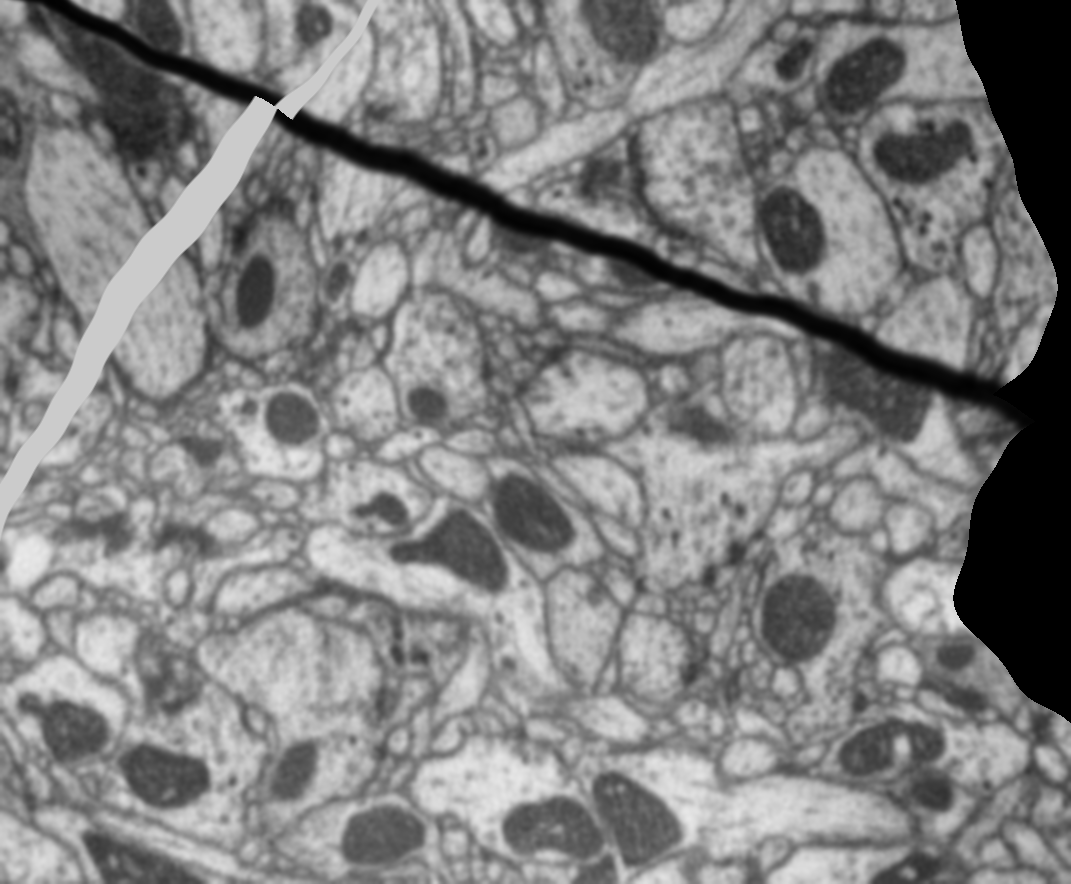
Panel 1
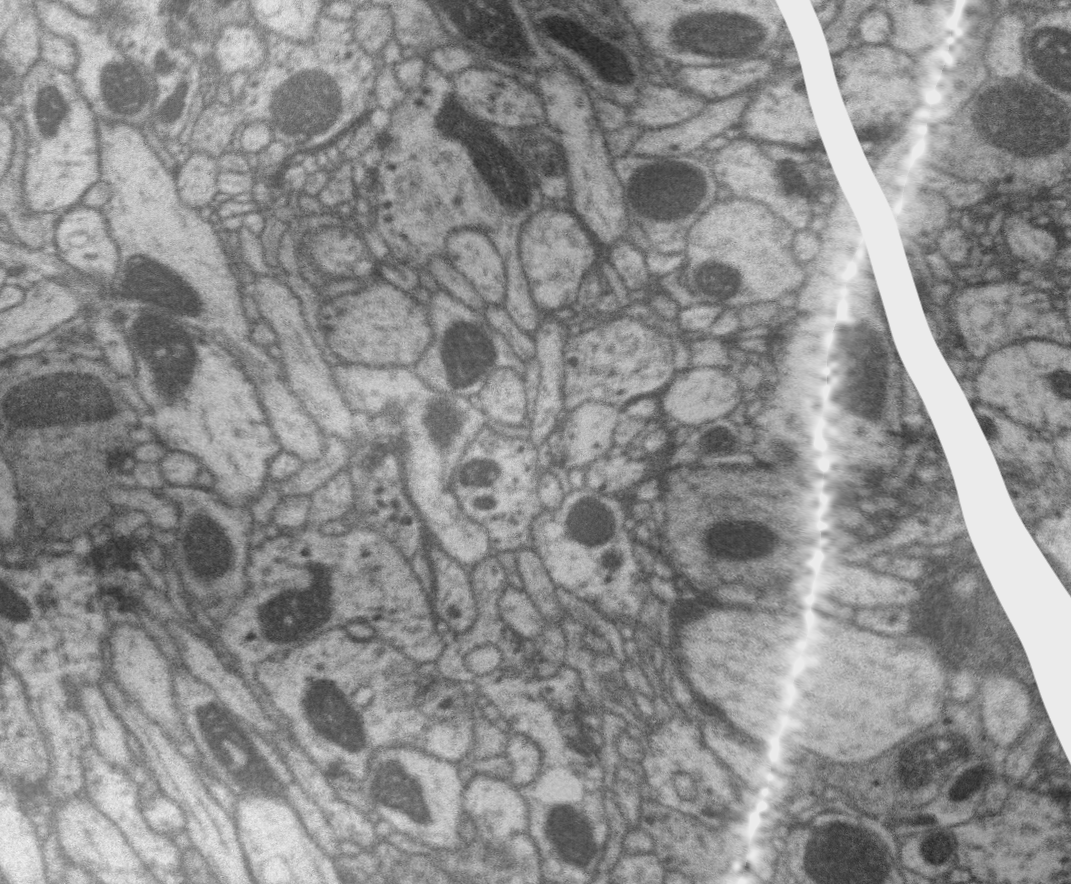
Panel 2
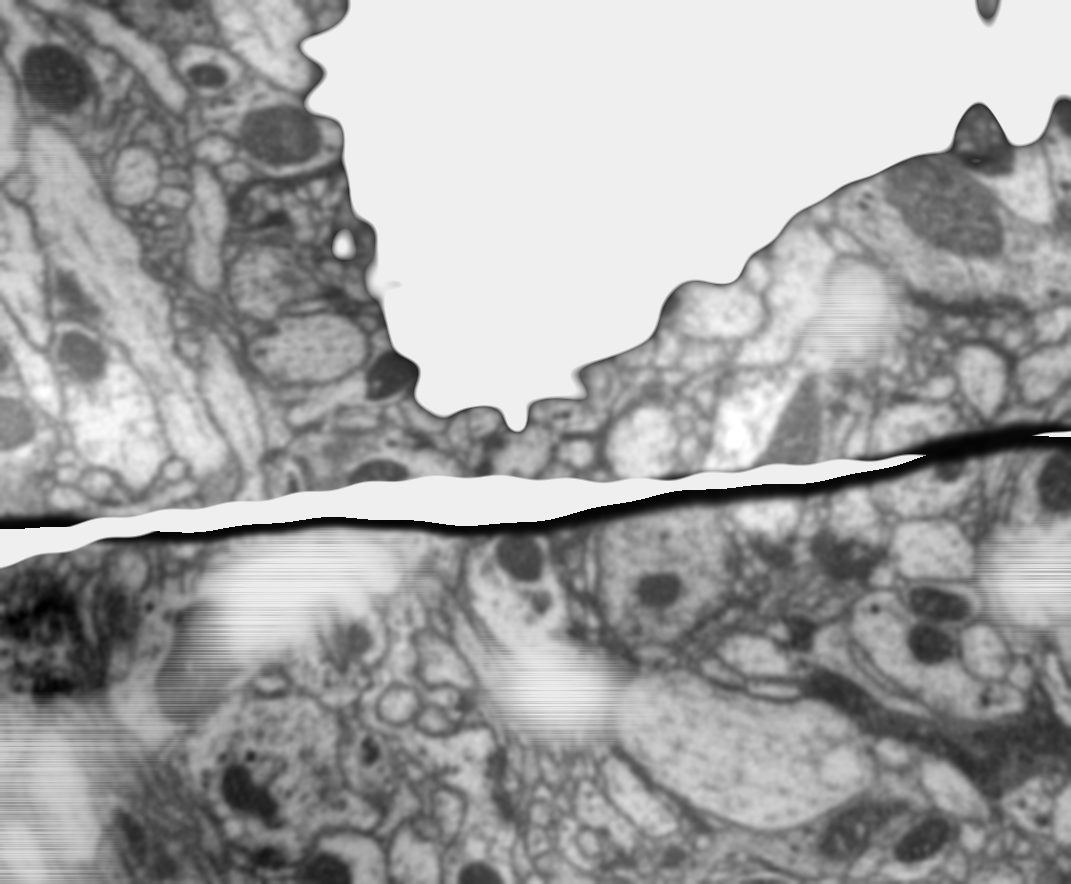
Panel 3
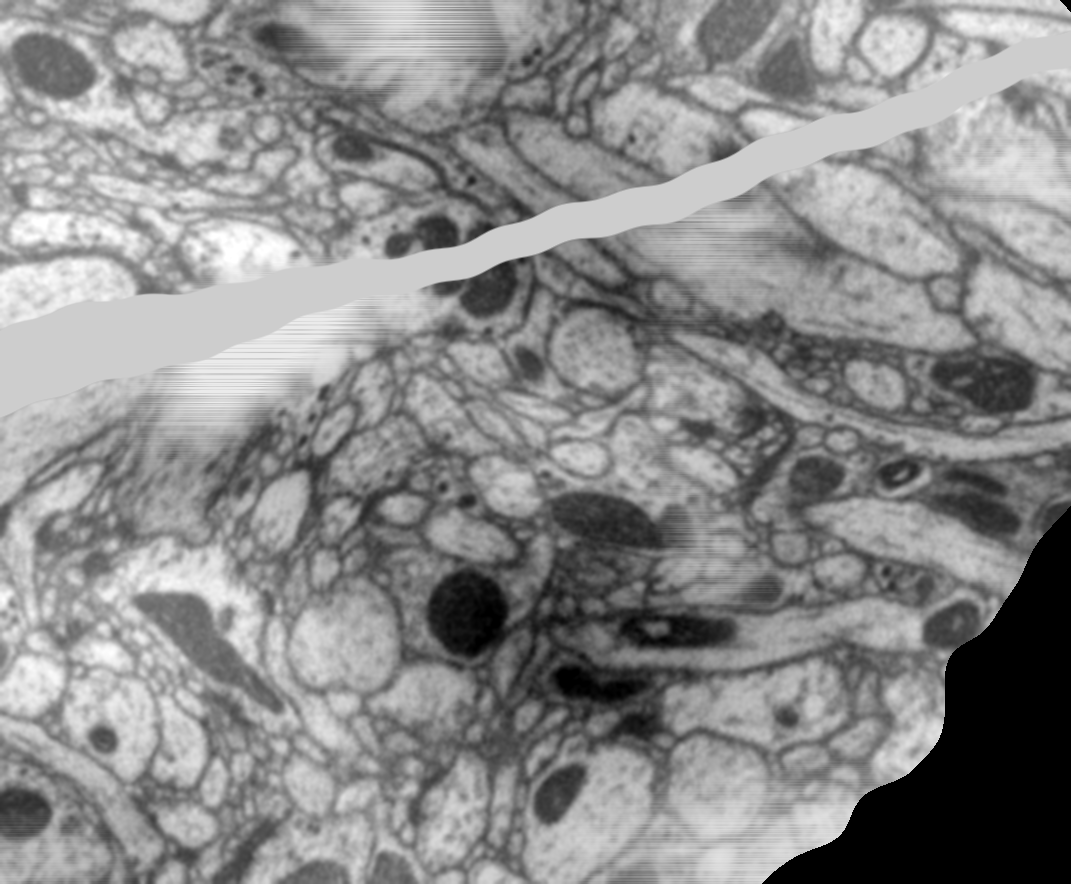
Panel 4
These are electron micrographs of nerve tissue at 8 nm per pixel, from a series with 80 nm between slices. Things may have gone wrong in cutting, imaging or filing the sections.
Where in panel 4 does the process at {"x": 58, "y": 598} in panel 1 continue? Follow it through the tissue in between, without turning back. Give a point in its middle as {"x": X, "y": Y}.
{"x": 153, "y": 107}

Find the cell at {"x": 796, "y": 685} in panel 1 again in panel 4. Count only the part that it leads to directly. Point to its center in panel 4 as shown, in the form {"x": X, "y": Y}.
{"x": 842, "y": 441}

